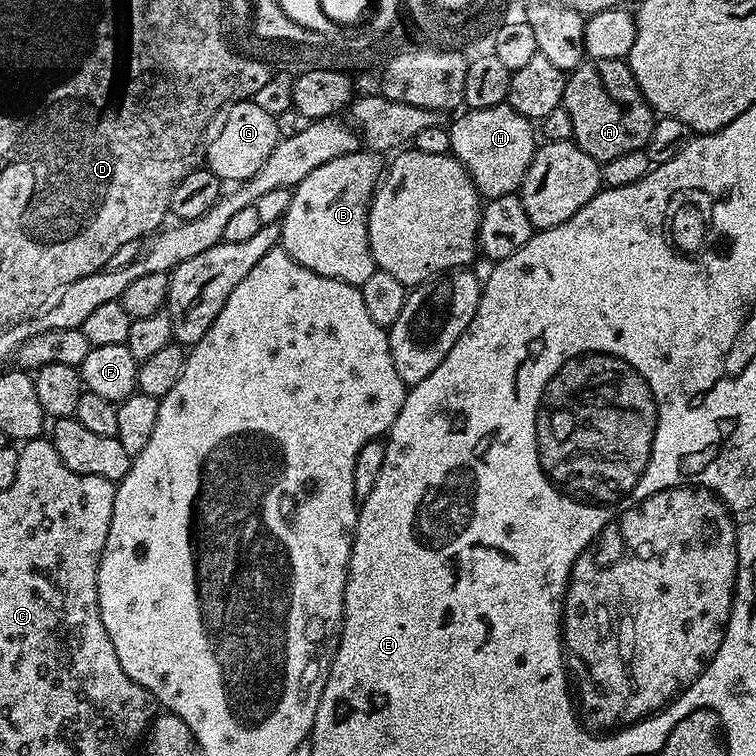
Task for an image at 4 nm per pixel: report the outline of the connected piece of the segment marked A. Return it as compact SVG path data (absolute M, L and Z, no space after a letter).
M585 59L573 72L567 73L562 106L574 126L572 140L598 162L630 154L630 150L647 149L657 122L627 59Z

